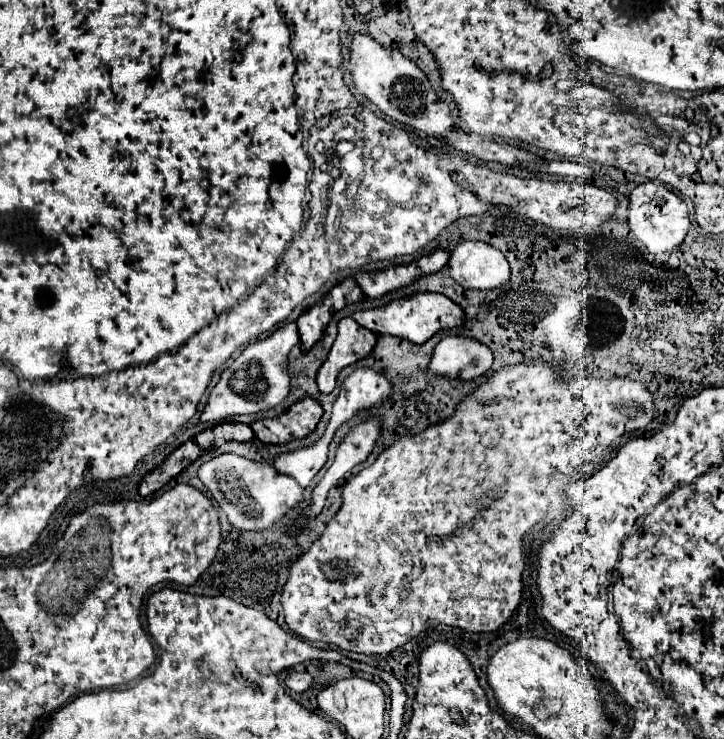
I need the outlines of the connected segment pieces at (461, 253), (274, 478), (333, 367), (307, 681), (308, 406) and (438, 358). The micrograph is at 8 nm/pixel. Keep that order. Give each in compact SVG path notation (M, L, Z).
M486 242L458 244L448 266L452 278L468 290L494 290L510 278L510 266L504 254Z
M220 454L204 462L198 470L198 478L212 494L212 500L222 508L228 524L240 532L258 532L272 528L290 508L302 502L302 488L284 474L278 474L274 466L252 462L236 454Z
M342 318L338 324L338 338L328 354L328 360L318 370L316 382L320 392L330 394L336 386L338 374L346 366L366 358L366 354L370 354L370 350L374 348L374 342L378 342L378 336L374 332L364 330L354 322L354 318Z
M292 672L286 678L286 686L294 692L304 692L306 688L310 688L312 684L312 676L308 672Z
M304 398L296 402L286 414L254 422L252 430L264 444L288 444L290 440L302 440L310 436L322 418L322 408L316 400Z
M446 336L434 348L428 372L450 380L476 380L492 368L492 352L470 338Z

